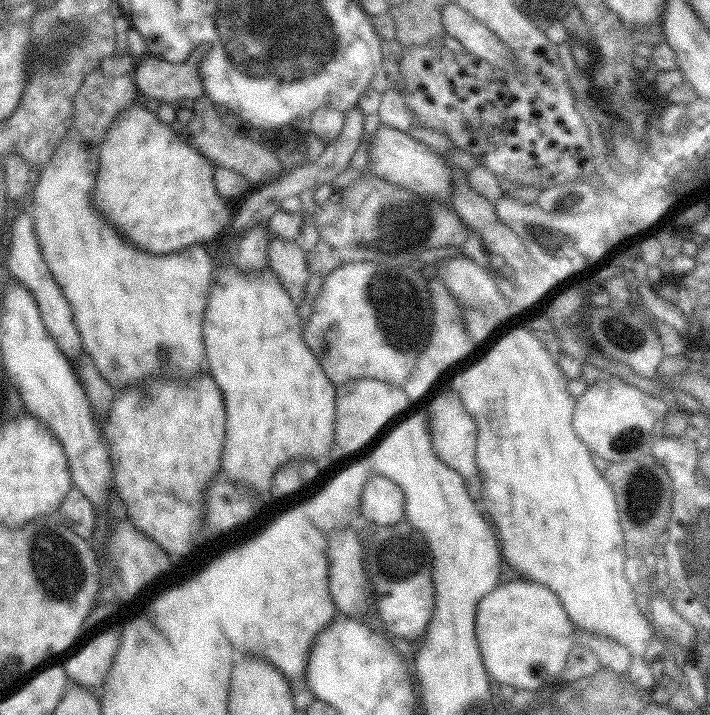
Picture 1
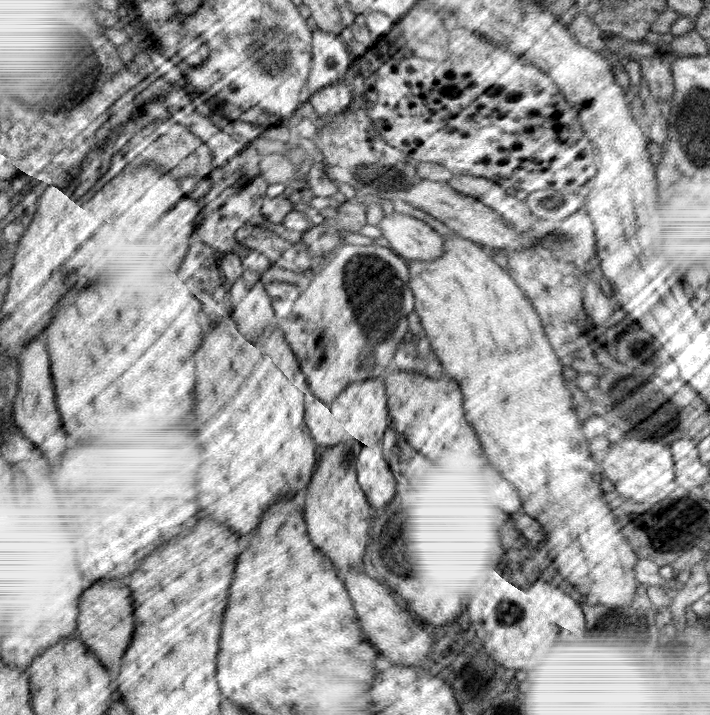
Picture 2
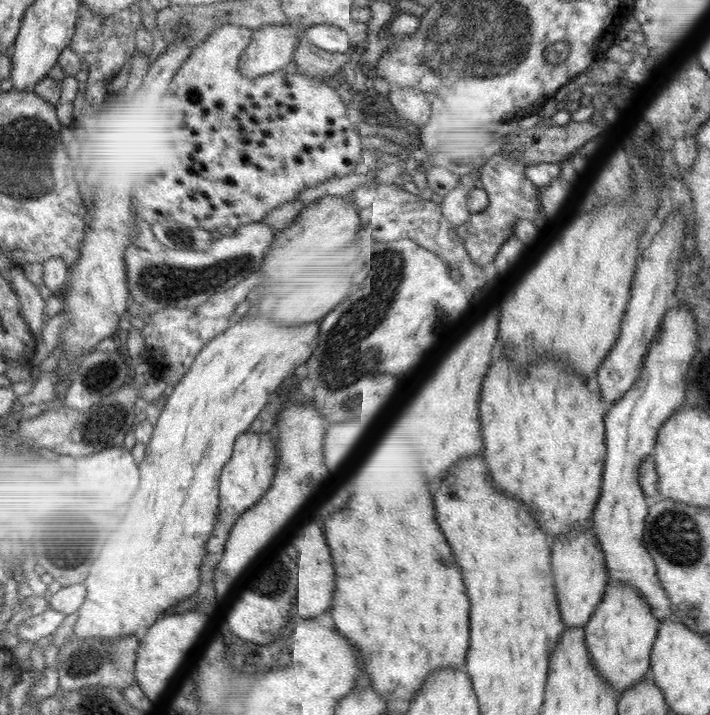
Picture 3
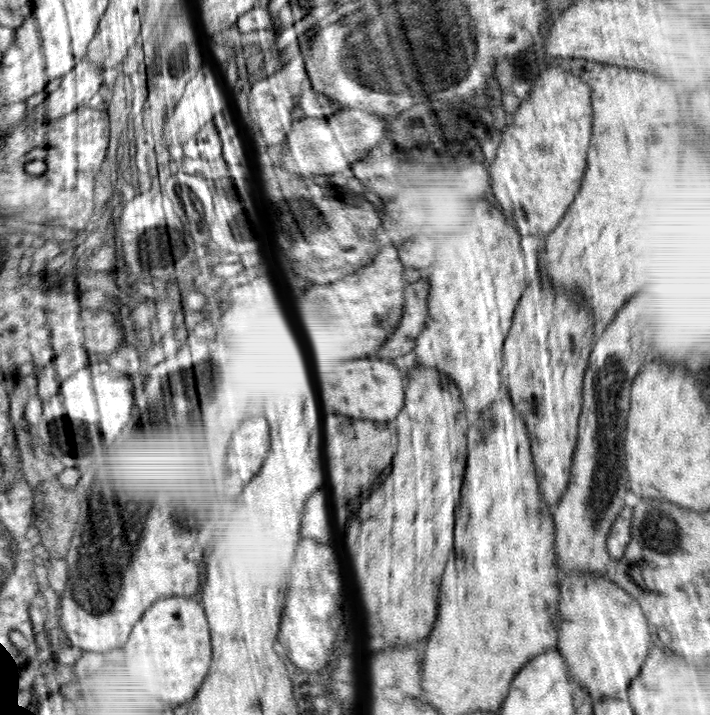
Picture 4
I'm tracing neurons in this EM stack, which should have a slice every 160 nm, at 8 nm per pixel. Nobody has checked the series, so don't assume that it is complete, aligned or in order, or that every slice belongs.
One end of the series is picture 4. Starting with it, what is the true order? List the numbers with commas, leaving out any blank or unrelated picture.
4, 1, 3, 2

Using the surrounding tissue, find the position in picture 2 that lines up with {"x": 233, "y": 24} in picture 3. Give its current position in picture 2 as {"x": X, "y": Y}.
{"x": 470, "y": 21}

